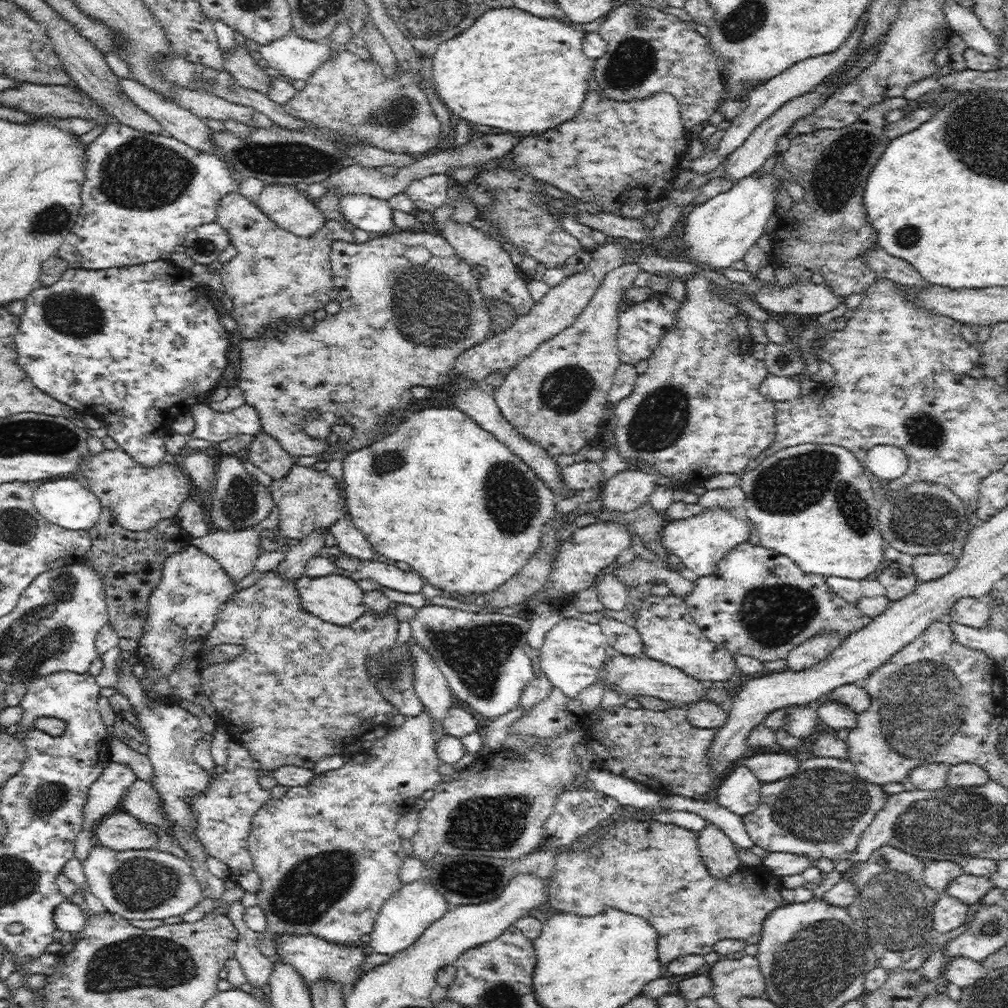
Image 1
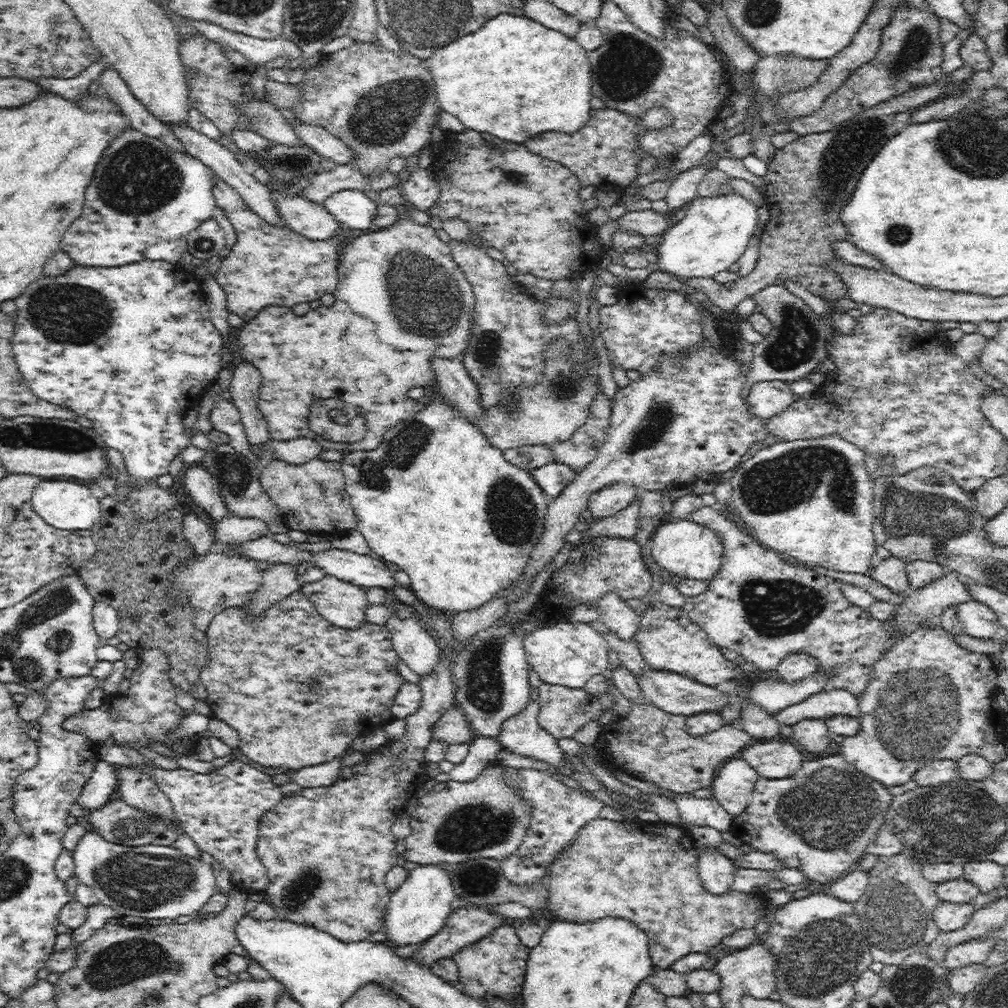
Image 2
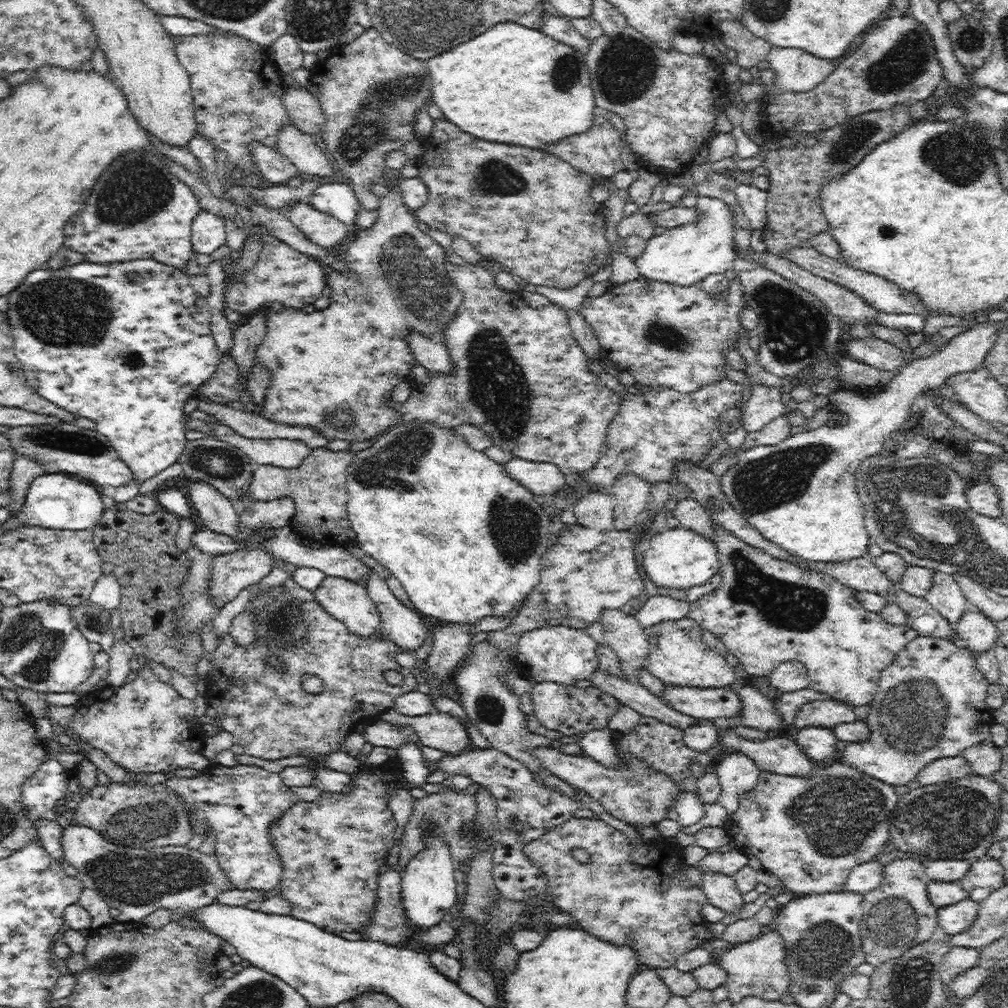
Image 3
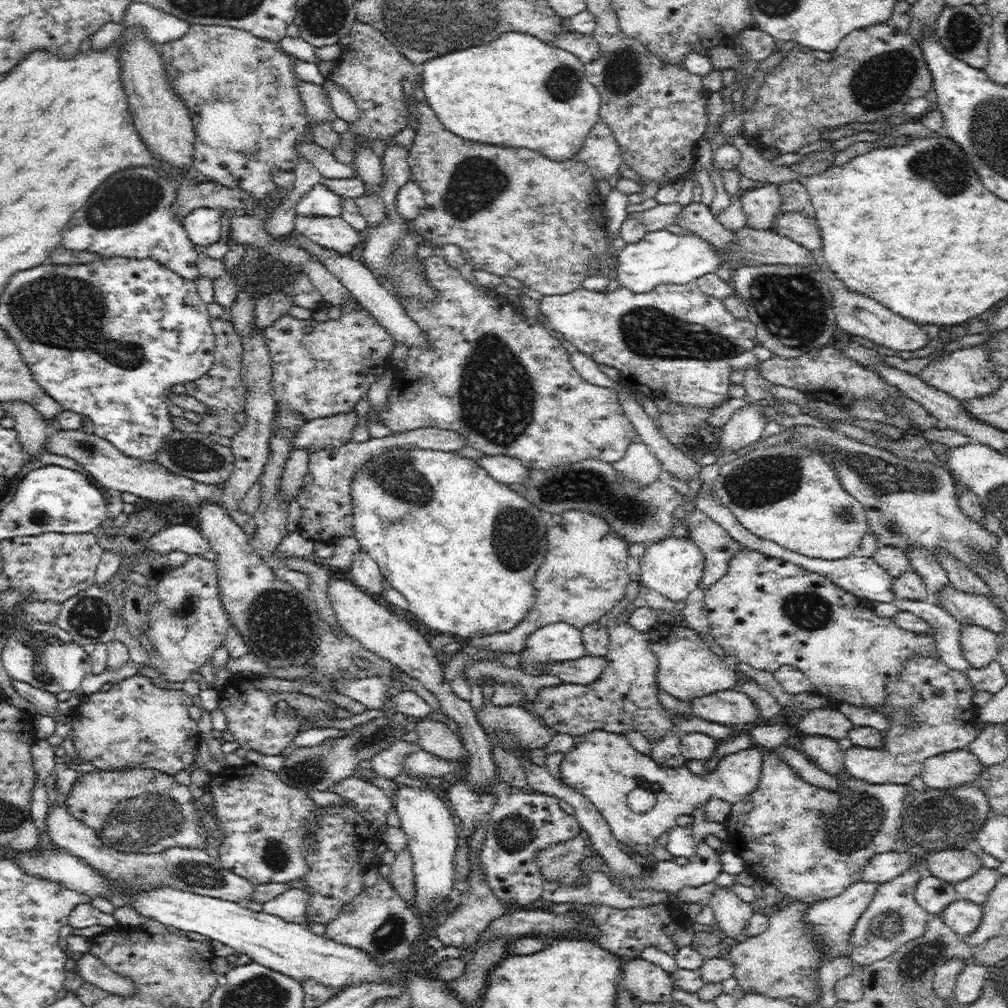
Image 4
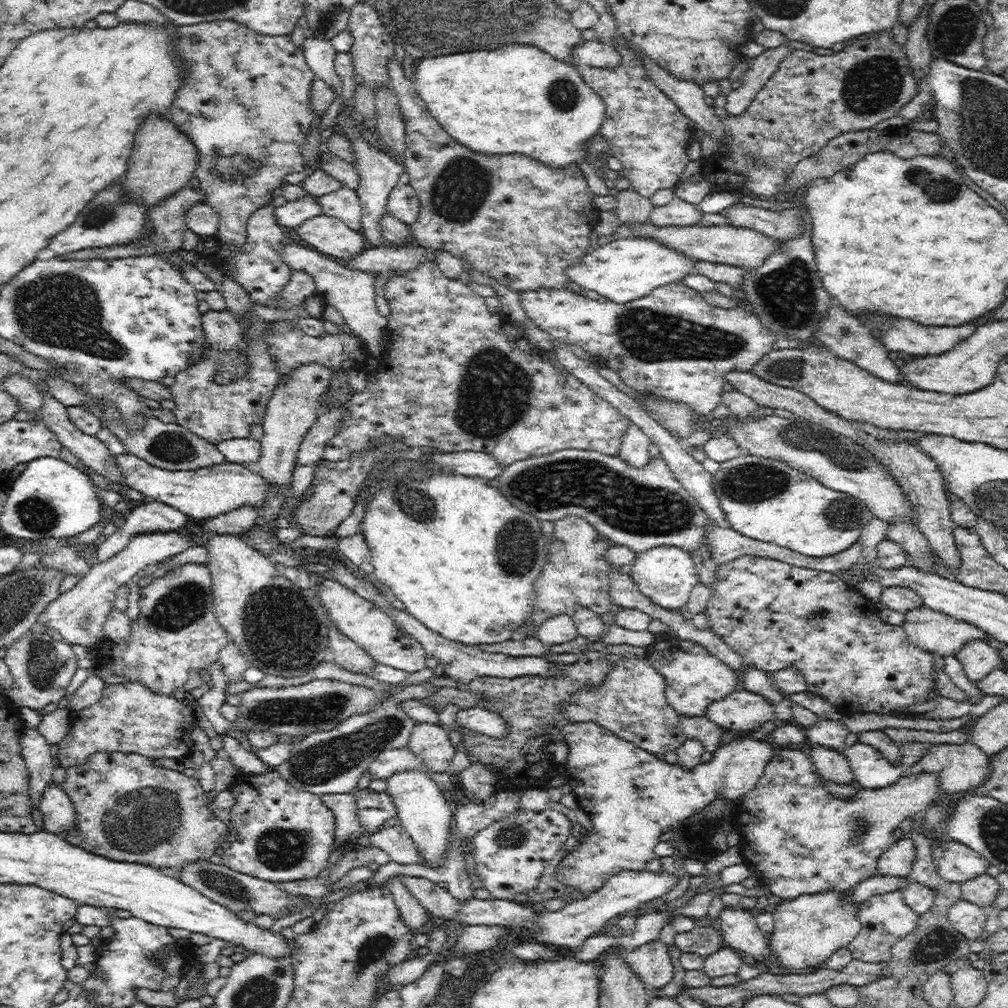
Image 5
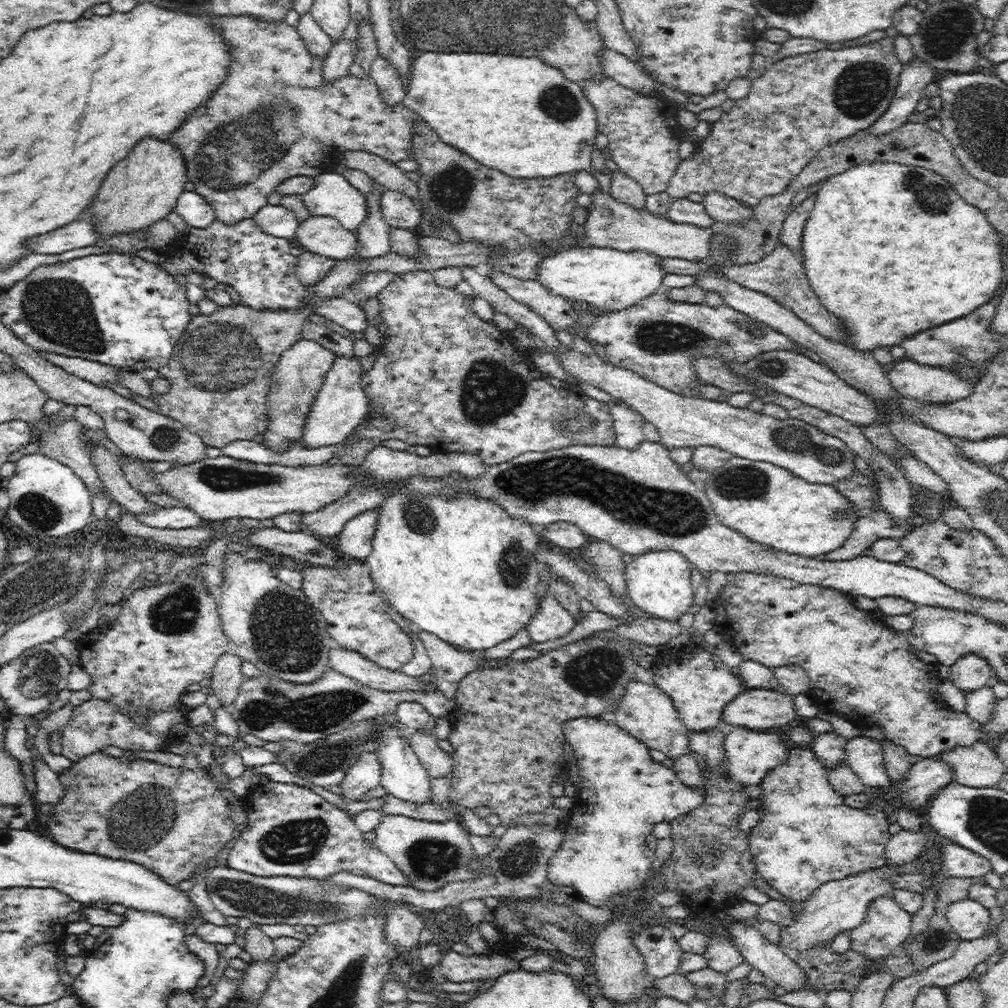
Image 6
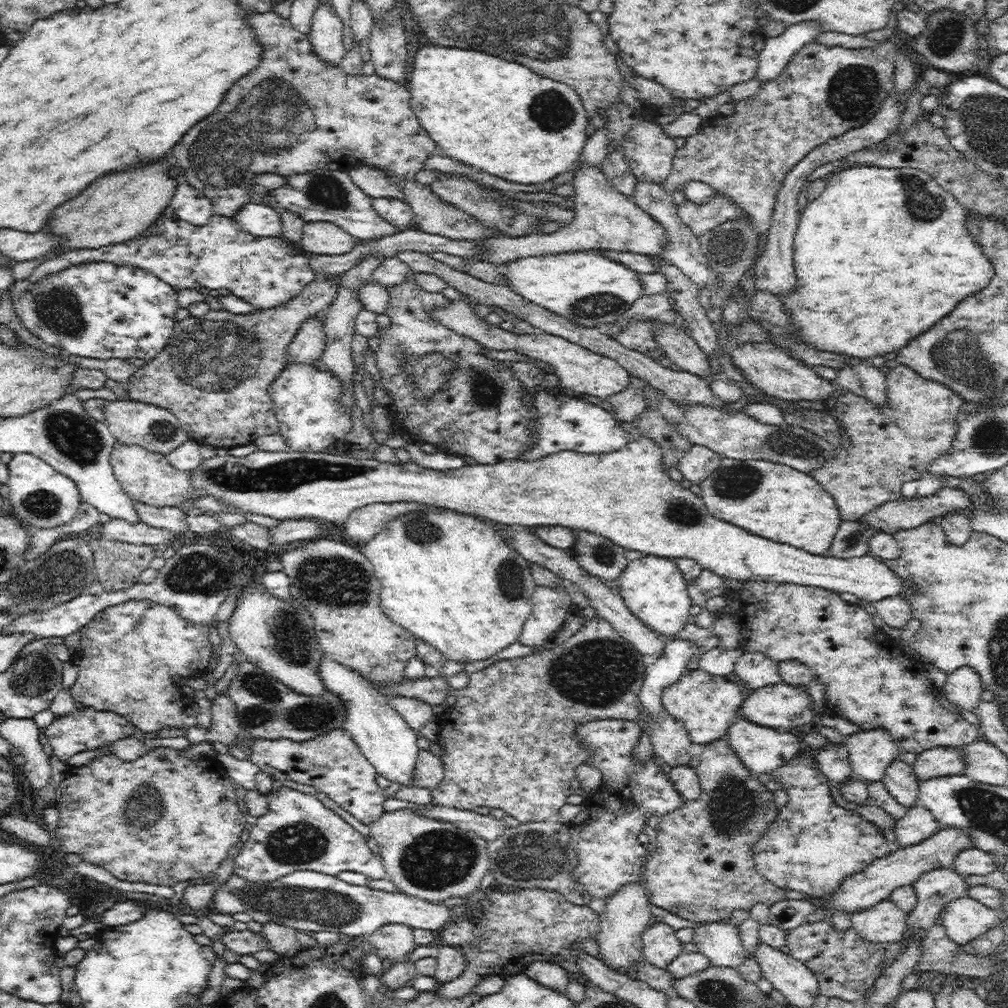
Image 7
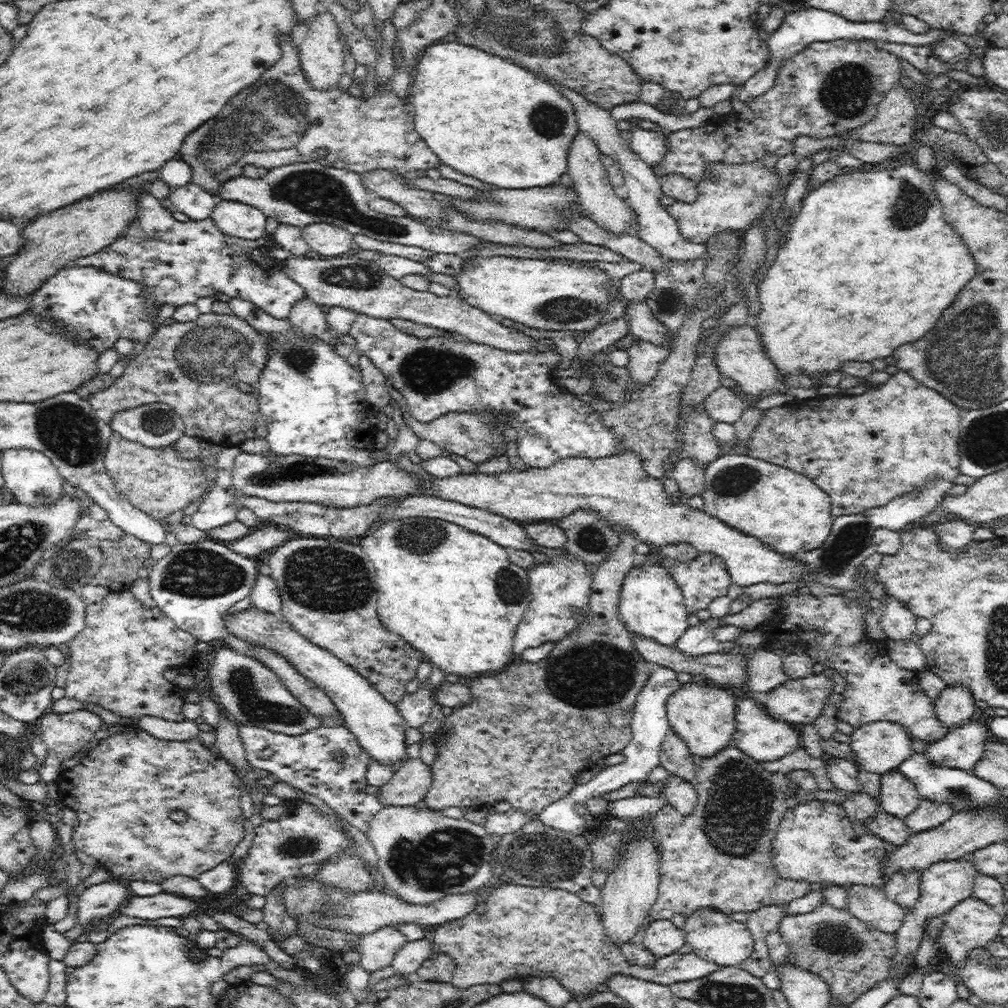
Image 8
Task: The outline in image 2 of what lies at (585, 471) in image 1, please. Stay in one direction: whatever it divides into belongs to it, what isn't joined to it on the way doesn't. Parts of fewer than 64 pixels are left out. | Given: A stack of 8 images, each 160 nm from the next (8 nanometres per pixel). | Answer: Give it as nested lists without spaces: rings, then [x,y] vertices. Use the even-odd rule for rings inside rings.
[[[554,462],[546,464],[542,468],[528,470],[531,478],[538,484],[548,502],[552,502],[560,492],[574,481],[577,473],[571,470],[566,464]]]

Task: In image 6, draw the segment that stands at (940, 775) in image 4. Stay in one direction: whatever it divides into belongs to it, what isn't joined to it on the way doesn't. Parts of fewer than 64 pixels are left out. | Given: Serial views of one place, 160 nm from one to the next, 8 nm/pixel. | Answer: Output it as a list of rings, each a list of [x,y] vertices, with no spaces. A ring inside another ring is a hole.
[[[980,740],[970,746],[951,748],[937,754],[936,757],[952,767],[954,781],[974,788],[997,787],[1005,771],[1004,763],[999,759],[995,746]]]

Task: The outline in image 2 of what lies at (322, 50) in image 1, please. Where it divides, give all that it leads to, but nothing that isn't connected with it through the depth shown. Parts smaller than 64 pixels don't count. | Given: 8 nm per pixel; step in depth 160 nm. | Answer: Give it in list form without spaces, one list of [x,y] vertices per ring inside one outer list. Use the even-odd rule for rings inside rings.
[[[194,20],[188,21],[188,23],[194,25],[196,34],[201,34],[215,43],[225,44],[234,51],[238,51],[246,59],[252,61],[256,67],[266,67],[268,62],[277,57],[303,58],[301,48],[298,48],[298,45],[290,41],[284,34],[275,39],[261,39],[226,30],[221,26],[204,21]]]

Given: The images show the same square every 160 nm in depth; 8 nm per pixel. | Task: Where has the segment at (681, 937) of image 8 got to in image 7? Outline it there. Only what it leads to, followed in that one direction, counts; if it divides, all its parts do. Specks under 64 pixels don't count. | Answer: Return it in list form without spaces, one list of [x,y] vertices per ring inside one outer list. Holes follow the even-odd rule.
[[[663,922],[647,927],[642,934],[643,957],[658,968],[667,965],[683,953],[683,944],[675,935],[672,926]]]

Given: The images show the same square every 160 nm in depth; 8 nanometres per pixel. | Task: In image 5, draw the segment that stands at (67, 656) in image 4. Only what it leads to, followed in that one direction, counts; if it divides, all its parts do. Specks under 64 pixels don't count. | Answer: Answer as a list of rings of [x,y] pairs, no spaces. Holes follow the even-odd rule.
[[[35,627],[7,647],[4,659],[15,684],[2,692],[16,710],[23,706],[39,710],[50,702],[58,703],[78,668],[78,658],[68,641],[54,640],[45,630]]]

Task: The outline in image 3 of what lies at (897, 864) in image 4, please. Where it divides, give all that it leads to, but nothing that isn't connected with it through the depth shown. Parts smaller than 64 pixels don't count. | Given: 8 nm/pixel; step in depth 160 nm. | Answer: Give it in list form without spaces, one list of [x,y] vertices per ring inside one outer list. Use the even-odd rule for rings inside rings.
[[[878,858],[864,864],[857,864],[850,872],[844,891],[858,893],[862,896],[880,887],[883,880],[883,868],[885,866]]]

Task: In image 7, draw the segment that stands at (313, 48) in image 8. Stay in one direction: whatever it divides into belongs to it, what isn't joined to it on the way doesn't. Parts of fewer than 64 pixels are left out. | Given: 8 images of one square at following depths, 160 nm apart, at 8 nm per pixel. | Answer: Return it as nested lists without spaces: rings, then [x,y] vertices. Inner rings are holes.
[[[320,2],[314,11],[308,40],[314,46],[316,55],[327,64],[338,66],[347,51],[342,37],[342,19],[334,13],[332,5]]]

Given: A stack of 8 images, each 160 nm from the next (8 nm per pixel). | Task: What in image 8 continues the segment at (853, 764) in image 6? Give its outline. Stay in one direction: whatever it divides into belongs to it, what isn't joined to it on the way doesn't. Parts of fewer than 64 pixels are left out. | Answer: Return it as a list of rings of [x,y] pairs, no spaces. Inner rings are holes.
[[[888,720],[856,727],[849,742],[857,764],[880,775],[898,768],[912,755],[911,744],[910,733],[901,724]]]

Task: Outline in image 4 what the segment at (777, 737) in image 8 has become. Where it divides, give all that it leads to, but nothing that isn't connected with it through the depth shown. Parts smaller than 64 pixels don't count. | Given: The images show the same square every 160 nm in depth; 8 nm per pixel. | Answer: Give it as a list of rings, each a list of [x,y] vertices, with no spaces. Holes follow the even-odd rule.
[[[592,730],[592,732],[580,735],[570,752],[565,752],[564,755],[565,757],[559,766],[561,780],[594,803],[594,806],[610,825],[612,835],[614,835],[614,839],[618,840],[619,844],[629,846],[633,852],[644,857],[652,854],[661,834],[676,826],[676,818],[680,814],[691,815],[696,808],[702,807],[711,798],[721,798],[733,805],[750,796],[750,793],[754,792],[754,789],[759,785],[763,765],[762,748],[752,746],[747,749],[734,750],[732,754],[724,756],[710,774],[696,775],[686,765],[674,768],[658,764],[650,755],[640,753],[634,749],[626,739],[625,734],[598,730]],[[634,788],[654,792],[656,806],[650,812],[644,812],[644,814],[630,812],[628,794]]]

